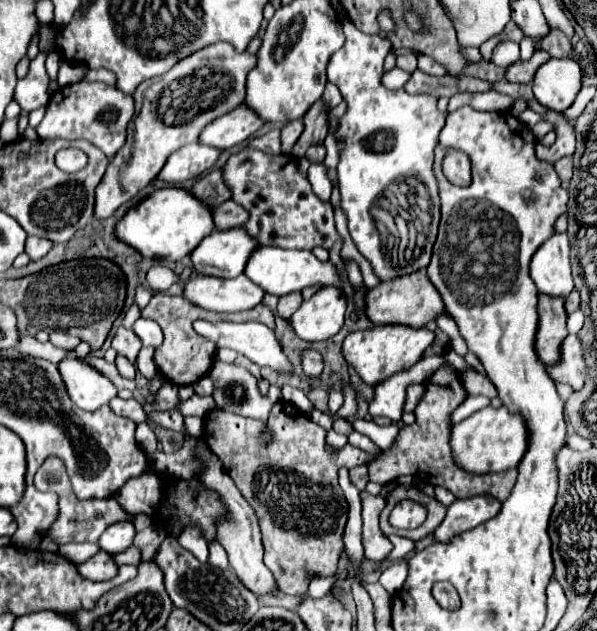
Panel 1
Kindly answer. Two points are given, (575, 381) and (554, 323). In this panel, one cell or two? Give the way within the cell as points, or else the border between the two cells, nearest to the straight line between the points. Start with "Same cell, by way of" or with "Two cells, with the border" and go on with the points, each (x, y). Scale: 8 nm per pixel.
Two cells, with the border (545, 365), (556, 362), (556, 359), (558, 359), (559, 357), (560, 343), (568, 335)

